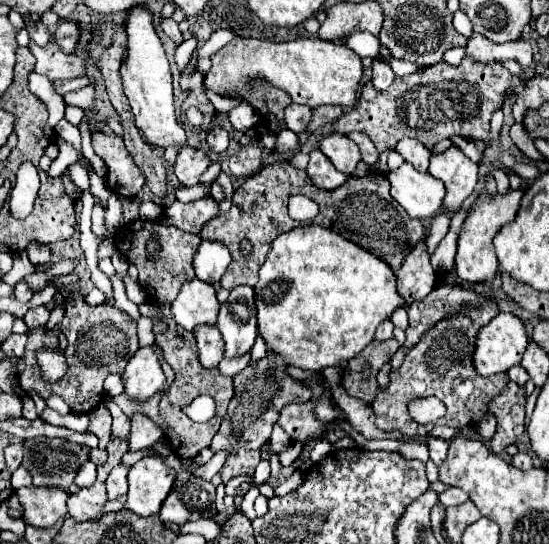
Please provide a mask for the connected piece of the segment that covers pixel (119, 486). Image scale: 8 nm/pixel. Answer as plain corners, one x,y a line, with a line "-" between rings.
120,463
118,467
114,467
114,469
110,471
110,475
108,475
108,479
106,479
108,499
110,499
110,501
116,501
122,493
128,491
128,479
126,479
128,469
130,469
130,467
126,467
126,465

